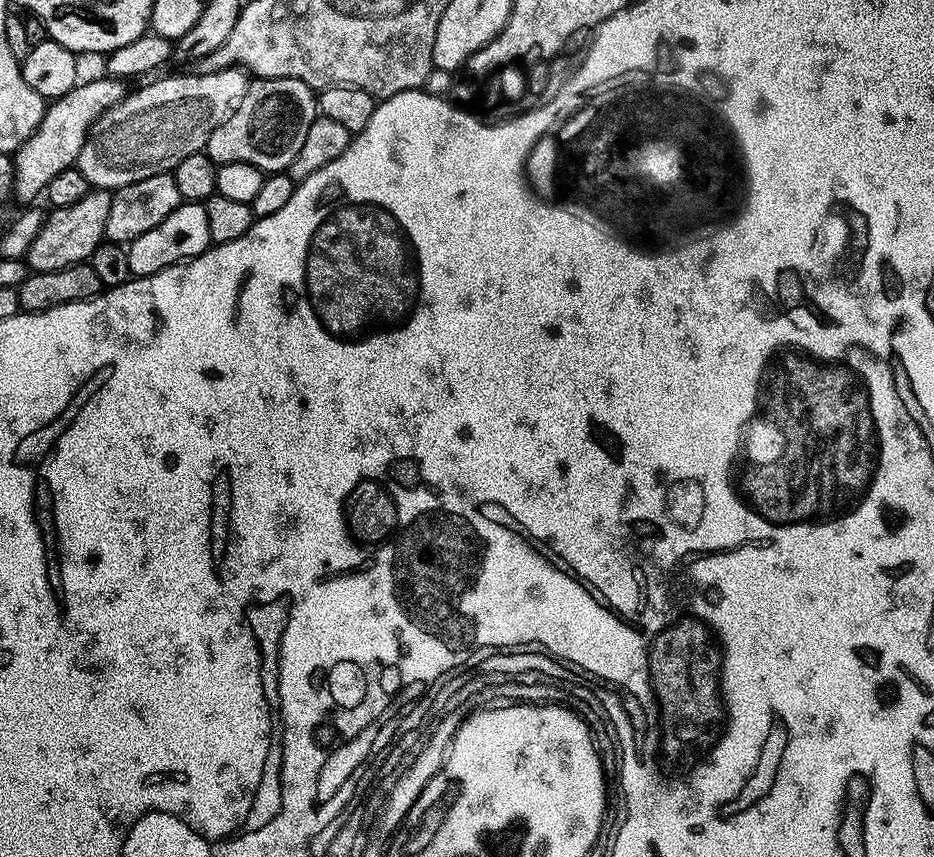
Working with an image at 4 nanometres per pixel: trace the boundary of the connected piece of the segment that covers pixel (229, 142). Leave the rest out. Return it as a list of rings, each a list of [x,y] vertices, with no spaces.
[[[253,79],[238,110],[234,110],[234,114],[230,114],[230,118],[226,118],[226,122],[222,122],[222,126],[210,134],[207,154],[218,166],[230,162],[246,162],[258,166],[265,174],[291,169],[317,115],[317,97],[313,89],[307,88],[301,80]]]

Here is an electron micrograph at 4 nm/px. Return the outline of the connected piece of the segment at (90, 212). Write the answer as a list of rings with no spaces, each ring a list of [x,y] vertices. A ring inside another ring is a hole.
[[[89,190],[86,198],[74,202],[74,206],[52,208],[45,215],[44,224],[38,230],[26,257],[32,272],[62,272],[74,264],[91,261],[94,250],[105,243],[106,218],[110,214],[112,192],[108,190]]]

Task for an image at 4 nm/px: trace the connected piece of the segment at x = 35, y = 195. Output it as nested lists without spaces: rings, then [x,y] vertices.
[[[105,78],[106,80],[88,80],[77,83],[76,87],[71,88],[66,94],[62,94],[57,100],[51,101],[43,109],[44,117],[42,122],[34,130],[34,134],[30,134],[30,138],[17,148],[12,156],[12,191],[15,199],[21,200],[21,205],[28,206],[36,199],[43,197],[48,191],[48,183],[50,178],[55,178],[57,174],[62,174],[62,170],[73,167],[79,161],[80,151],[88,137],[88,131],[95,124],[96,119],[106,110],[110,110],[118,101],[124,99],[126,95],[125,81],[119,78]]]

